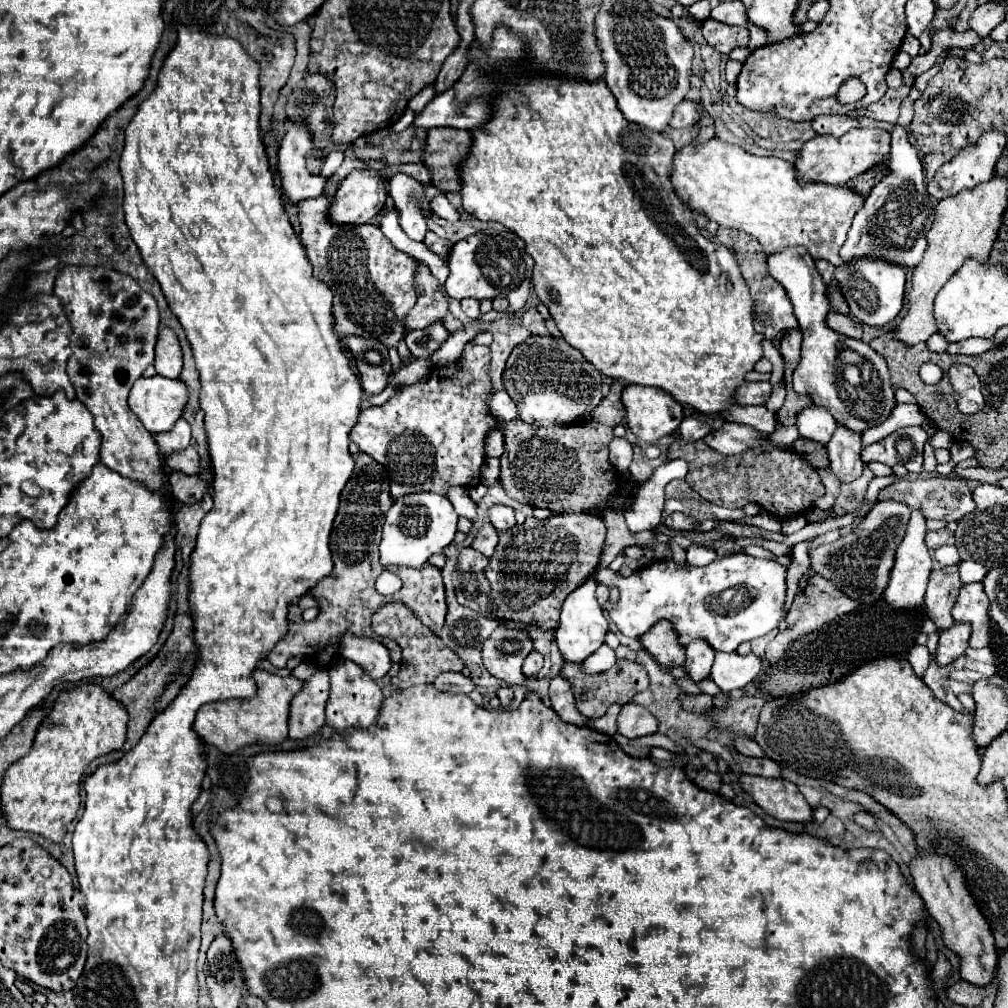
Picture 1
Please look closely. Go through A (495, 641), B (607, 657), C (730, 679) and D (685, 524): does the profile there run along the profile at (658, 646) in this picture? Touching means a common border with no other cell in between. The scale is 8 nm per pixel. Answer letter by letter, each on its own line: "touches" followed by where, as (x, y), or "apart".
A: apart
B: apart
C: apart
D: apart

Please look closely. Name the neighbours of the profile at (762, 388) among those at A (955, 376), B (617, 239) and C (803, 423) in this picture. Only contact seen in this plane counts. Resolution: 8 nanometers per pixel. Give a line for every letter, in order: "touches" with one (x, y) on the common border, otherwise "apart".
A: apart
B: touches (735, 392)
C: apart

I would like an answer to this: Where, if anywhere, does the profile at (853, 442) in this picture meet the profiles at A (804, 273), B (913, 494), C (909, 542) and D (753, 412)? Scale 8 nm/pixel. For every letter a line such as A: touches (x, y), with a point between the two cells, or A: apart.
A: touches (849, 428)
B: apart
C: apart
D: apart

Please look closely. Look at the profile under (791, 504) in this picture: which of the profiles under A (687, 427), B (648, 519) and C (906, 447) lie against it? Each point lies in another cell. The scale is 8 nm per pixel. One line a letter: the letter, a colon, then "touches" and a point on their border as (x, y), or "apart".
A: touches (686, 441)
B: touches (684, 461)
C: apart

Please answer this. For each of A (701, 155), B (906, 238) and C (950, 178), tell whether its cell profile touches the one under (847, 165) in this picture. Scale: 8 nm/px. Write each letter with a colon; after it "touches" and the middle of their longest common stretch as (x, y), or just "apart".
A: touches (815, 181)
B: touches (890, 145)
C: apart

